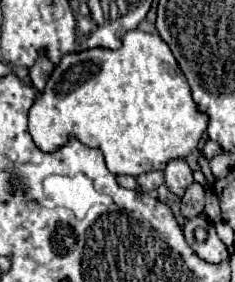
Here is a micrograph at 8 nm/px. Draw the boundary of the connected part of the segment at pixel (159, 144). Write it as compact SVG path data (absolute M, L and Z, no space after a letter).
M128 30L124 36L124 42L118 50L106 50L106 48L92 48L92 50L84 50L78 54L66 54L60 64L54 68L46 90L40 94L40 98L34 102L34 106L30 108L30 118L28 118L28 126L30 126L30 136L36 142L36 146L44 152L52 152L60 146L64 146L68 142L68 136L76 136L82 144L90 146L90 148L100 148L106 156L106 166L112 174L130 174L130 176L140 176L152 170L164 170L164 166L174 160L174 158L186 158L192 150L198 148L198 142L208 126L208 116L204 112L198 110L196 102L192 100L190 94L190 86L186 82L186 76L182 74L174 54L170 52L170 48L166 46L166 42L162 42L162 38L158 34L150 34L150 32L142 32L142 30Z

